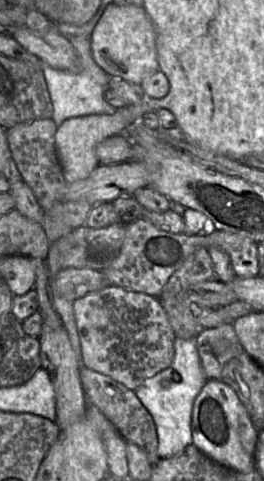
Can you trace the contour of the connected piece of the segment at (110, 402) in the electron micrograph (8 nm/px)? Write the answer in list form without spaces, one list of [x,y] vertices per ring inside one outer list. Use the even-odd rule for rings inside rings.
[[[84,365],[80,366],[79,373],[87,403],[98,407],[128,443],[132,442],[139,446],[147,455],[150,463],[152,465],[157,464],[161,458],[158,453],[156,425],[149,411],[140,402],[136,392],[109,376],[89,369]]]

